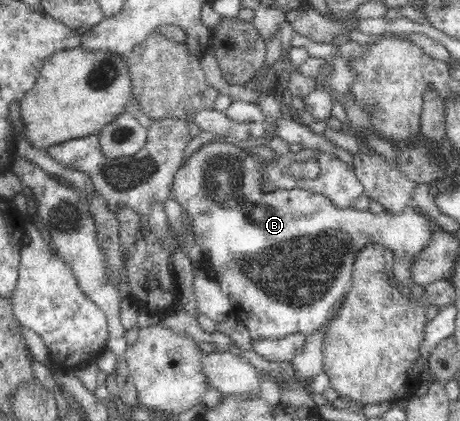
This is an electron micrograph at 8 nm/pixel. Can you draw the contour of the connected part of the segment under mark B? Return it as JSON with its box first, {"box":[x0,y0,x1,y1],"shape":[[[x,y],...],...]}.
{"box":[172,141,437,340],"shape":[[[211,141],[203,147],[199,147],[193,155],[189,157],[184,164],[176,171],[174,175],[174,184],[172,185],[172,194],[175,197],[175,202],[181,205],[185,213],[191,215],[190,221],[194,224],[194,240],[204,253],[200,265],[207,265],[206,276],[209,279],[215,280],[221,286],[222,292],[230,299],[234,313],[238,316],[240,323],[244,323],[250,331],[250,336],[257,340],[278,340],[290,336],[291,334],[303,334],[305,337],[313,335],[319,328],[323,327],[323,322],[332,315],[335,309],[335,303],[346,293],[349,288],[352,265],[358,253],[366,247],[367,244],[381,244],[385,248],[389,248],[393,252],[394,266],[393,273],[396,279],[403,285],[407,285],[410,289],[419,289],[419,293],[415,293],[415,297],[419,297],[419,301],[423,301],[423,287],[417,287],[413,283],[412,269],[414,265],[414,257],[426,248],[433,237],[433,231],[437,232],[437,228],[433,229],[431,223],[427,223],[427,217],[423,217],[421,213],[415,213],[413,209],[407,207],[403,212],[393,215],[393,213],[381,213],[381,215],[373,215],[369,211],[355,211],[351,209],[337,209],[331,201],[323,195],[314,194],[305,189],[295,190],[273,190],[267,192],[263,190],[263,185],[259,184],[259,177],[263,177],[263,164],[259,164],[263,158],[248,153],[246,149],[235,147],[231,143],[223,143],[223,141]]]}

